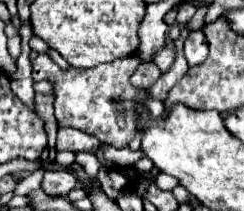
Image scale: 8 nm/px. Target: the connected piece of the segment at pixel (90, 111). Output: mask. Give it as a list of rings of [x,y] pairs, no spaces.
[[[40,54],[32,60],[32,78],[34,82],[48,80],[54,88],[54,110],[58,126],[78,128],[86,134],[96,136],[102,144],[122,148],[122,142],[130,142],[138,132],[138,112],[136,104],[144,106],[152,118],[160,118],[164,112],[164,102],[152,98],[146,88],[136,88],[130,84],[130,76],[140,66],[138,54],[128,54],[110,64],[94,68],[58,68],[46,54]]]

